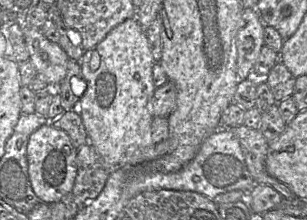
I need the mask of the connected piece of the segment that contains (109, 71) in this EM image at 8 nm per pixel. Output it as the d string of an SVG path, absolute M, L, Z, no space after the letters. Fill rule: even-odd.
M135 17L115 26L101 42L93 49L86 50L81 57L81 73L87 88L79 100L78 110L88 134L88 143L95 147L109 173L120 168L119 163L127 151L152 145L151 125L154 116L148 110L148 103L156 89L153 81L155 62L146 30ZM94 54L100 55L100 66L92 71L90 60Z

